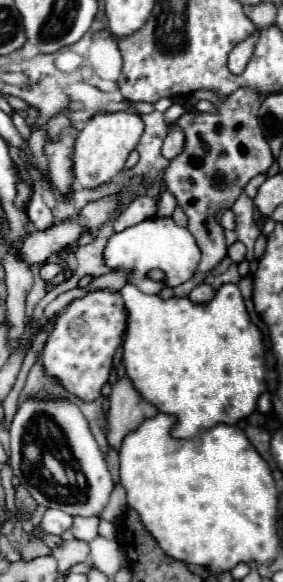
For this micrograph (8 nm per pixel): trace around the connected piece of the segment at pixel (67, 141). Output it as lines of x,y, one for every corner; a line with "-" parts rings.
69,132
69,134
61,136
57,142
49,142
45,146
53,184
65,196
71,196
71,180
73,180
73,176
71,176
71,150
73,150
73,142
75,142
75,134

